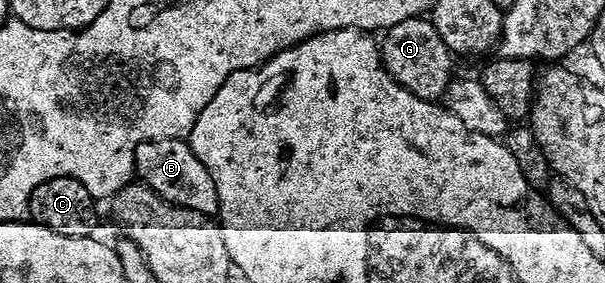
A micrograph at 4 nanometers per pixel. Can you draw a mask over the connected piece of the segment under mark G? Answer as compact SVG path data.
M428 17L399 20L399 24L388 26L380 35L379 49L385 71L400 86L407 88L407 92L419 96L424 102L440 99L449 81L455 77L455 55L447 48L447 44L443 44L443 36L439 36L435 24Z

